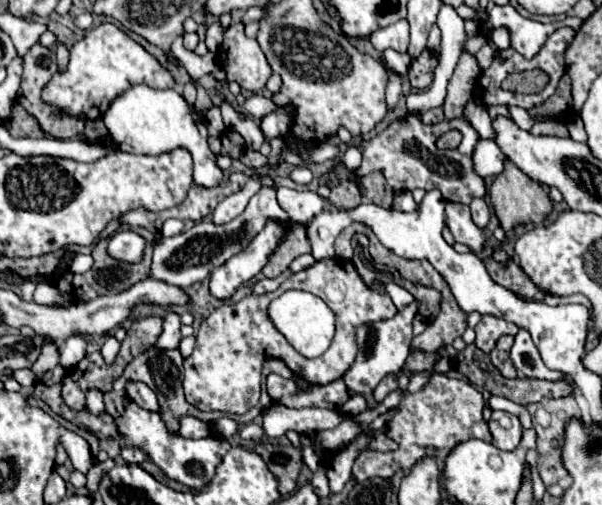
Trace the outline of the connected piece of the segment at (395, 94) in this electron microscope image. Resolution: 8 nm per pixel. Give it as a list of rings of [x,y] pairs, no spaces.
[[[387,67],[387,73],[389,73],[389,83],[387,83],[387,105],[393,107],[401,95],[401,77],[399,73],[395,73],[393,69]]]

